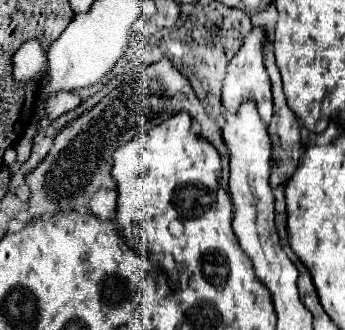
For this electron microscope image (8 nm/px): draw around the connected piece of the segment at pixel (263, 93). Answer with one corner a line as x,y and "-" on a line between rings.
255,26
251,30
251,34
245,38
241,50
235,54
235,58
231,60
229,68
227,68
227,76
225,76
225,82
223,82
223,96
221,96
221,108
231,112
231,114
237,114
239,106
253,98
255,104
257,104
257,110
259,110
259,116
261,120
269,126
271,118
273,118
273,98
271,98
271,82
269,82
269,76
265,72
265,66
263,66
263,38
265,38
265,28
263,26

